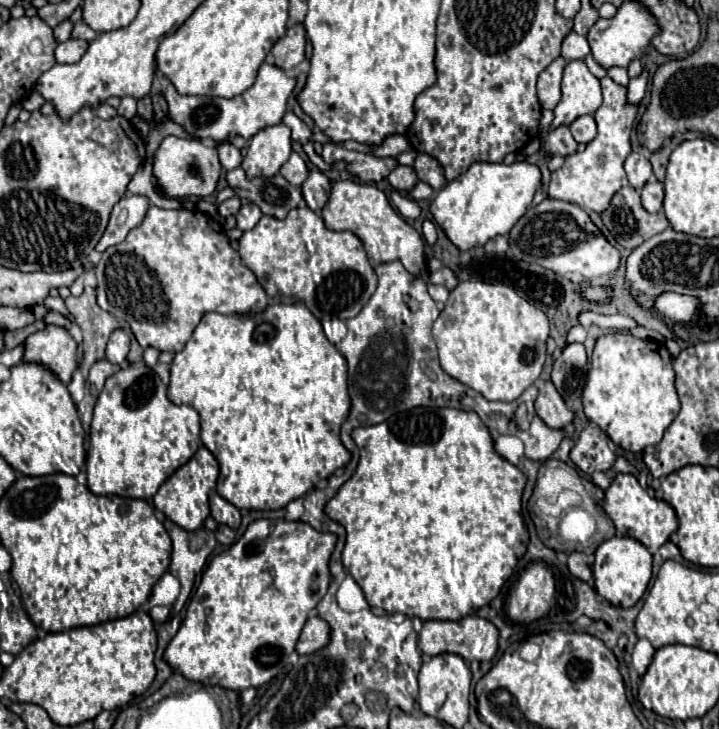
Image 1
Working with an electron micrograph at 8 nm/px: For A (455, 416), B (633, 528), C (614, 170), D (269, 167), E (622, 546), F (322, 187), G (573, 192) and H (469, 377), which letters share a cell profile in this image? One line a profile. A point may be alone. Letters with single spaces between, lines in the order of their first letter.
A
B
C G
D
E
F
H

